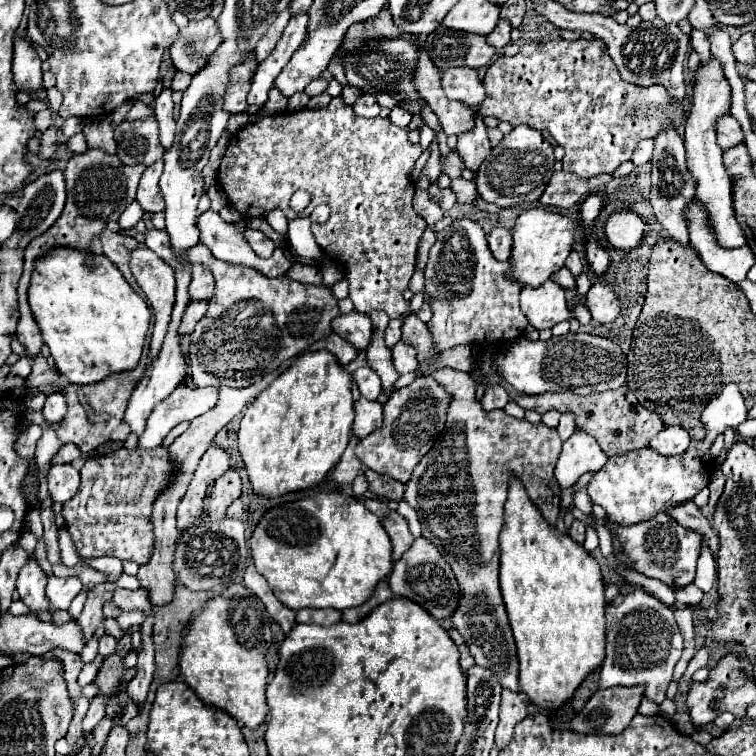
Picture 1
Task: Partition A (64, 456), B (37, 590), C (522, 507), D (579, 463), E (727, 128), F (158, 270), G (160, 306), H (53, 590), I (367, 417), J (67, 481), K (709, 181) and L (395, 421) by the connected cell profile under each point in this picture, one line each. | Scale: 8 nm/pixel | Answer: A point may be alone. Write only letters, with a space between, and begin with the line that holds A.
A
B
C
D
E
F G
H
I
J
K
L

